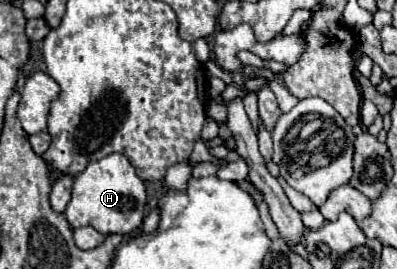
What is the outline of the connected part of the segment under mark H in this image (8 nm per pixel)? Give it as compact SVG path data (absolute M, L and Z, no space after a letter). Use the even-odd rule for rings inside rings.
M111 153L99 161L91 161L83 173L75 177L69 201L64 214L73 229L91 225L103 235L125 233L131 235L143 223L145 215L145 183L137 177L133 165L121 153Z

